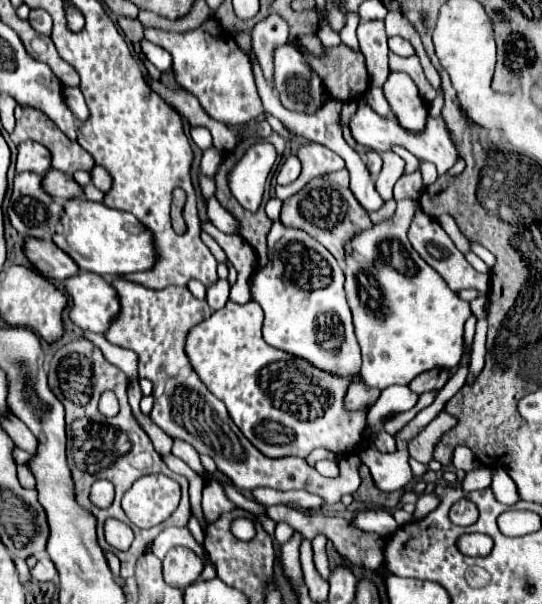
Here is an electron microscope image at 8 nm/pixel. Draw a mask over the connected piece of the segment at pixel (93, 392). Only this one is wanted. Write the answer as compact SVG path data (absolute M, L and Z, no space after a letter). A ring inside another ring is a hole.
M80 339L74 343L64 345L62 349L56 351L56 355L50 361L50 373L48 373L48 381L50 381L50 389L56 393L56 397L62 401L62 405L66 407L66 459L68 459L68 467L72 471L72 479L74 479L74 497L78 501L78 505L82 505L86 511L90 511L96 517L96 523L104 523L106 517L116 517L120 521L126 523L126 515L122 511L122 495L132 487L132 483L144 475L150 473L162 473L168 475L170 479L178 481L182 485L182 499L178 509L158 527L150 527L150 529L140 529L136 525L132 525L134 531L134 541L130 545L128 551L118 551L114 547L110 547L104 541L104 533L98 535L98 545L106 551L112 551L118 559L120 559L120 575L122 579L132 577L134 575L134 565L138 561L140 555L144 555L144 549L150 541L154 541L154 537L168 526L183 527L188 524L190 519L190 501L188 501L188 481L182 475L172 473L164 461L160 459L160 455L154 451L154 447L150 445L150 437L146 435L146 431L140 427L140 423L132 417L132 409L128 405L128 397L126 397L126 385L128 385L128 377L114 367L112 363L108 363L102 355L102 351L90 343L88 339ZM104 391L114 391L118 395L120 401L120 413L112 419L104 417L98 411L98 397ZM140 453L150 453L152 457L152 465L134 465L134 459ZM94 479L110 479L116 485L116 499L114 505L110 505L108 509L98 509L90 503L88 499L88 491L90 491L90 483Z

